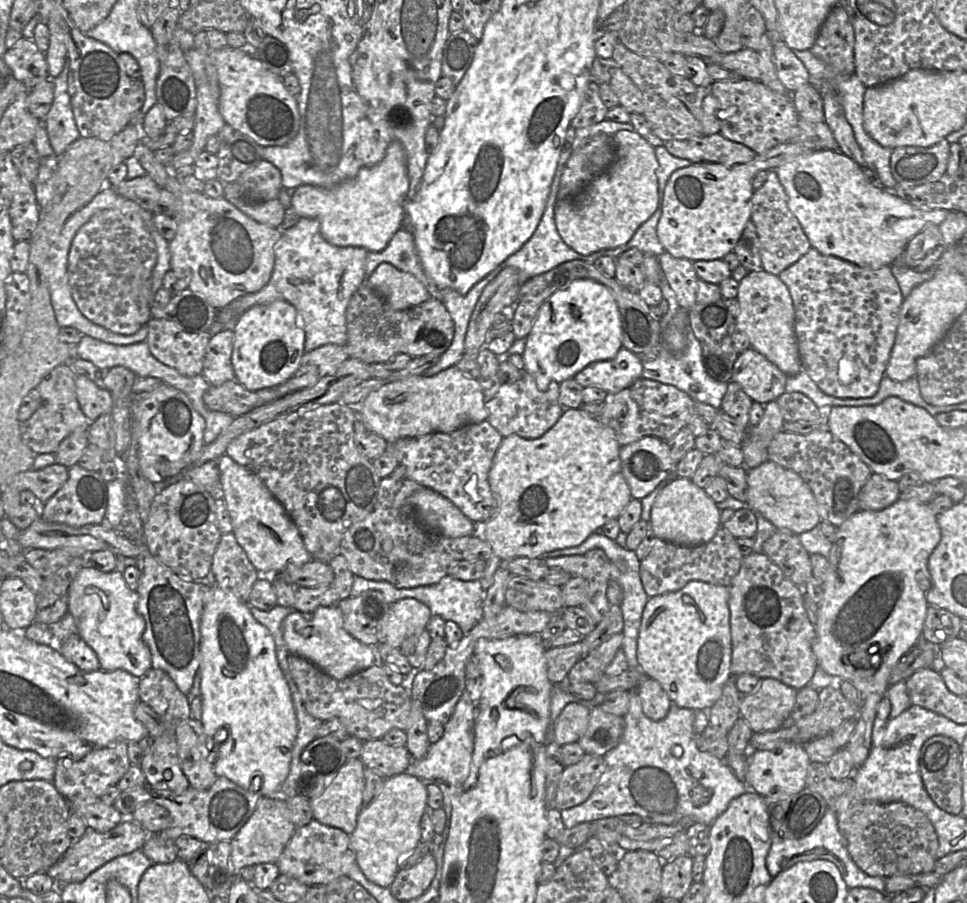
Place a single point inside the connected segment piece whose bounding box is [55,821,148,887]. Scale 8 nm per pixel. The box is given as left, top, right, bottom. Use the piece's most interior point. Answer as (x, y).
(94, 849)

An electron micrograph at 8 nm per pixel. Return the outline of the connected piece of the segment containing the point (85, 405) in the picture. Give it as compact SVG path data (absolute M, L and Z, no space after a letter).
M77 375L75 388L80 408L91 421L96 420L102 414L111 413L113 400L108 390L97 386L83 375Z

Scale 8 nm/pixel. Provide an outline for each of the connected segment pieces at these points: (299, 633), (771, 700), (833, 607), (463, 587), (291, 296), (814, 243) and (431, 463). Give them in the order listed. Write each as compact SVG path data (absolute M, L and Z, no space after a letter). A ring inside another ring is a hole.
M337 605L321 606L308 613L293 611L283 621L283 635L291 654L309 660L336 680L383 663L376 647L361 643L345 630L342 612Z
M774 678L761 679L755 691L741 696L740 717L748 723L753 733L779 729L792 718L797 691Z
M898 499L890 506L882 510L858 510L839 527L837 527L835 540L832 543L828 556L828 570L823 586L823 597L818 605L818 618L814 625L815 638L812 645L813 653L818 665L828 674L839 681L849 681L860 692L862 704L858 715L858 722L849 742L845 746L850 752L856 767L860 767L866 760L871 749L872 728L876 718L880 701L886 695L890 687L889 678L891 672L899 659L916 645L918 639L922 638L922 629L927 613L927 593L932 587L932 577L928 570L928 559L941 540L941 530L937 522L937 515L934 513L929 502L918 499Z
M448 574L433 585L399 589L387 581L367 580L354 575L350 597L357 597L368 590L380 591L389 604L404 598L417 599L429 607L432 615L440 616L445 621L456 622L464 634L467 634L476 623L483 619L486 591L482 588L480 580L463 581Z
M300 218L295 226L282 231L275 247L273 272L267 284L259 291L229 303L226 307L234 313L234 318L227 323L221 323L216 318L208 333L212 337L225 329L233 331L239 316L252 306L285 300L295 307L300 317L304 330L304 352L329 343L345 345L346 307L352 294L366 283L365 263L368 253L361 247L339 247L328 243L321 235L317 220Z
M819 150L810 155L803 155L795 158L794 160L783 164L779 168L772 170L776 171L782 186L788 196L788 207L790 211L796 216L800 222L806 236L812 248L815 248L819 253L825 256L833 256L849 263L855 264L859 267L877 270L884 266L891 266L893 262L904 252L908 243L914 236L923 232L923 230L929 225L939 226L947 217L949 210L937 209L937 210L921 210L906 203L899 198L893 191L885 188L880 189L871 185L862 173L862 167L854 162L851 158L844 155L841 151L831 150Z
M488 420L451 433L429 433L388 443L386 450L405 466L407 478L448 498L474 523L482 525L497 509L488 475L503 436Z

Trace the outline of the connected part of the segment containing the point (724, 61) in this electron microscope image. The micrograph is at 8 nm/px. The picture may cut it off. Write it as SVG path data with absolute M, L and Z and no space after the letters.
M742 48L739 51L724 53L719 52L709 58L703 59L706 64L719 65L729 71L739 74L743 79L759 81L759 55L749 48Z

